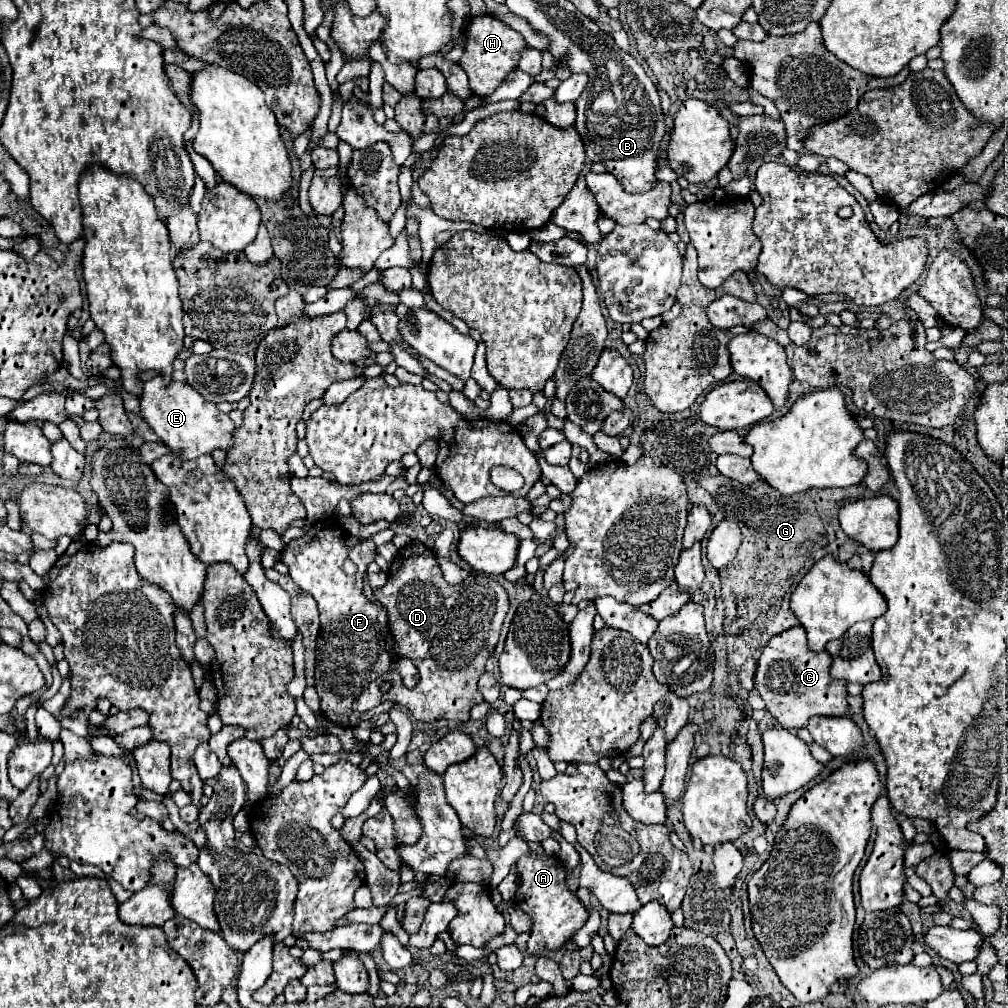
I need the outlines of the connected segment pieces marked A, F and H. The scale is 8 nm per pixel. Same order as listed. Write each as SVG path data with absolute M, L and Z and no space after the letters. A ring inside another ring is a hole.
M530 843L530 853L520 857L516 867L520 875L520 887L514 901L524 913L530 915L534 923L528 939L528 951L536 955L538 949L560 949L588 919L584 903L566 885L566 869L562 861L546 857L540 843Z
M334 517L316 521L312 531L292 539L282 551L282 563L288 565L292 581L318 603L320 633L316 641L316 691L320 697L320 709L344 727L354 727L356 723L370 719L370 713L354 711L352 701L368 687L368 683L376 681L380 673L398 671L406 687L418 683L418 669L408 661L408 657L396 657L394 653L390 657L396 643L388 629L388 613L384 613L382 605L374 605L364 597L364 575L374 557L376 547L370 539L358 541L352 547L346 545L346 533ZM346 559L356 563L358 571L354 575L344 573L342 565Z
M482 15L482 17L476 17L470 21L470 25L466 29L464 47L466 47L466 53L460 59L460 67L468 73L472 93L490 95L504 83L508 73L518 67L522 53L528 49L528 43L524 41L524 37L518 31L508 27L504 21L500 21L492 15Z

